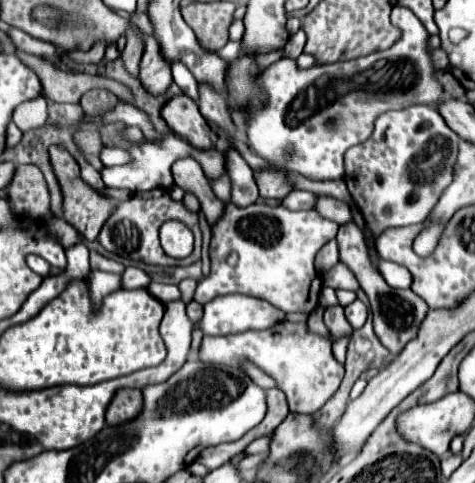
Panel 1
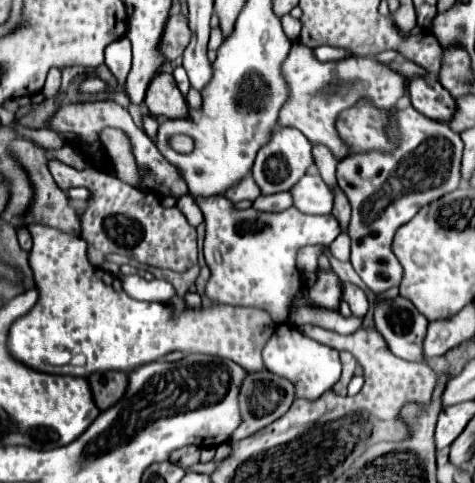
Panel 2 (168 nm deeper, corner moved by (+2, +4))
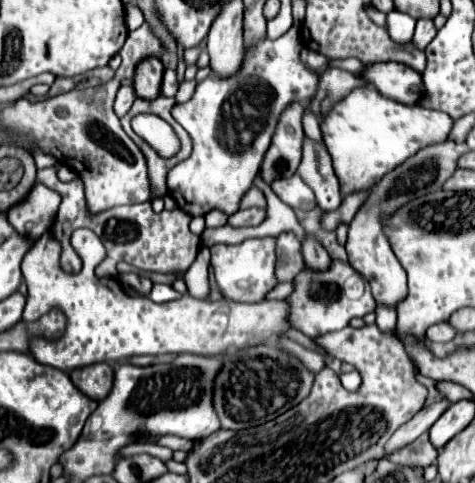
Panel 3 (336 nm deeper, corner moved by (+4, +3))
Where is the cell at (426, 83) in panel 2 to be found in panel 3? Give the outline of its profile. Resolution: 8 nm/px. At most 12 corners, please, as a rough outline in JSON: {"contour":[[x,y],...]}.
{"contour":[[399,62],[371,64],[379,92],[401,104],[423,100],[423,78]]}

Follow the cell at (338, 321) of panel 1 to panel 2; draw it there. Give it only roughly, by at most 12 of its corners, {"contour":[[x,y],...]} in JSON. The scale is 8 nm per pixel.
{"contour":[[317,271],[309,301],[337,309],[341,281],[335,271]]}

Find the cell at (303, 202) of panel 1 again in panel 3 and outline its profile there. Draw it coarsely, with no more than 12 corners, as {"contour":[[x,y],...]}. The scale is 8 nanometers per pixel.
{"contour":[[265,208],[237,210],[231,226],[257,226],[265,220]]}

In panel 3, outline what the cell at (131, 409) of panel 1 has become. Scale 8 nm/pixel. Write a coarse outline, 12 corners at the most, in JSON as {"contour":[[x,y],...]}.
{"contour":[[111,364],[73,370],[73,384],[101,402],[113,388]]}

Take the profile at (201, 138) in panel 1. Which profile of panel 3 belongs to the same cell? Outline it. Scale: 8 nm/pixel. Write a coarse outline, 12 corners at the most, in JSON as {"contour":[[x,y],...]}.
{"contour":[[159,58],[143,60],[133,78],[137,96],[161,94],[165,68]]}

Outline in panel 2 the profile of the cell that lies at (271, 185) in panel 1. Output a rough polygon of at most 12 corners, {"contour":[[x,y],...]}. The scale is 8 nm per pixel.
{"contour":[[281,127],[251,175],[261,193],[289,191],[313,165],[309,139]]}

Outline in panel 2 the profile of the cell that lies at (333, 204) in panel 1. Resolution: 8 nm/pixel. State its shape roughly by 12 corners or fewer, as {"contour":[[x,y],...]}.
{"contour":[[319,175],[289,189],[301,213],[327,215],[333,193]]}

